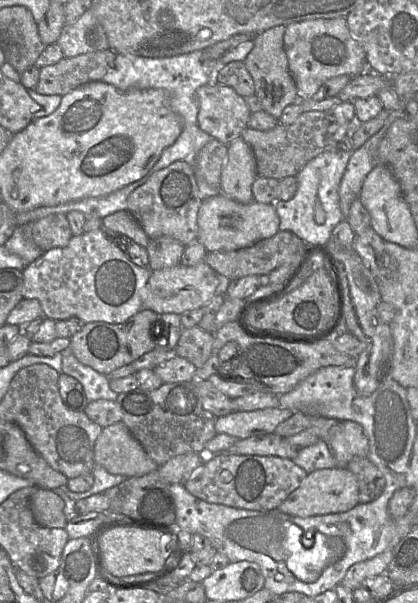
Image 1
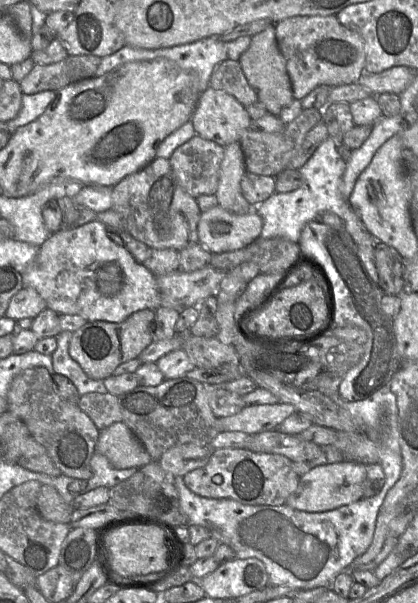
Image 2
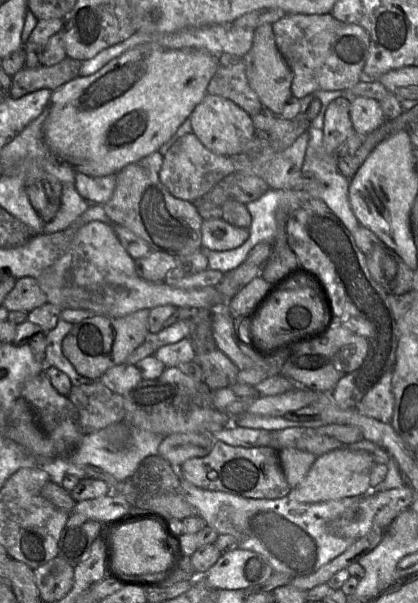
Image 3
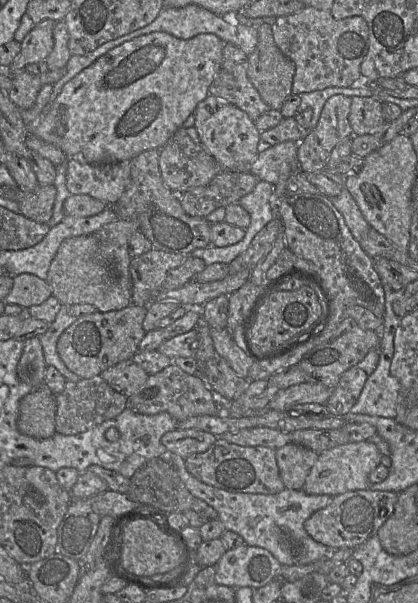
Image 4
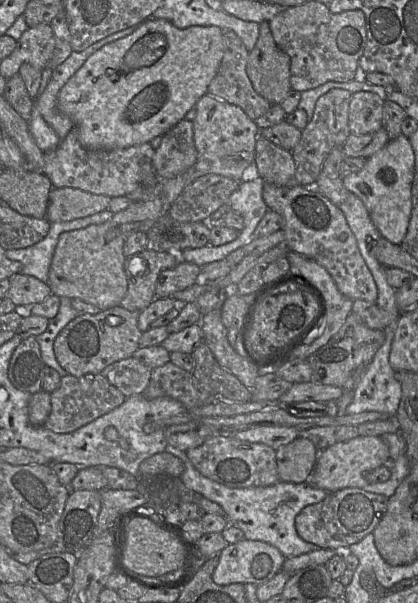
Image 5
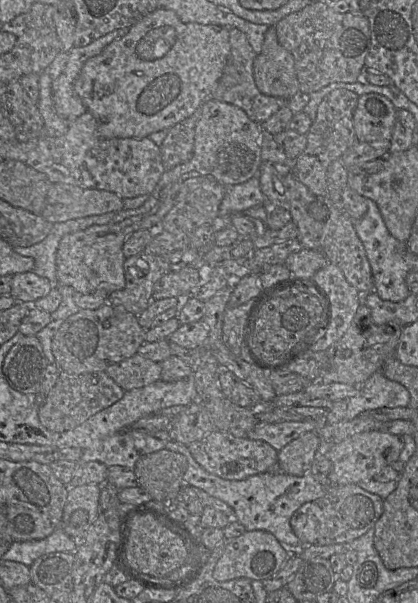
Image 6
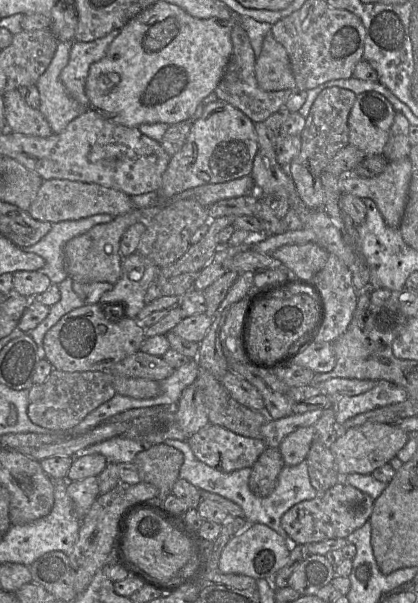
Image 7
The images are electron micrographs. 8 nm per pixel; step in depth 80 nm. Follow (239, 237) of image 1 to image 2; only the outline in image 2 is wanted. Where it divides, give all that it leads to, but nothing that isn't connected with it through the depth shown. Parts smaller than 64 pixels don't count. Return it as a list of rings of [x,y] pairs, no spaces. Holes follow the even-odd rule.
[[[216,205],[201,212],[198,239],[211,254],[235,251],[257,240],[262,226],[261,216],[253,209],[239,215]]]

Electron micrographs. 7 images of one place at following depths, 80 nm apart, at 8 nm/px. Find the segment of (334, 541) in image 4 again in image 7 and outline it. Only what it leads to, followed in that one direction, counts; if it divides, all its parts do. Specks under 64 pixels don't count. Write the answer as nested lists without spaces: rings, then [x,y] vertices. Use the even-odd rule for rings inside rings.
[[[341,480],[324,494],[291,507],[282,516],[281,526],[291,544],[304,545],[329,539],[346,539],[352,532],[369,521],[373,505],[374,499],[369,495]]]

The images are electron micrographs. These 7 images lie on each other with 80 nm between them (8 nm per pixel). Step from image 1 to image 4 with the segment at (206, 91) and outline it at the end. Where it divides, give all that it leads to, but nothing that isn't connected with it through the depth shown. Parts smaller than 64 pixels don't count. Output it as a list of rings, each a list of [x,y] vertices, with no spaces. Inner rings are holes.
[[[208,95],[200,101],[194,112],[194,127],[207,151],[219,162],[223,170],[247,170],[261,150],[260,131],[254,120],[238,107]]]

